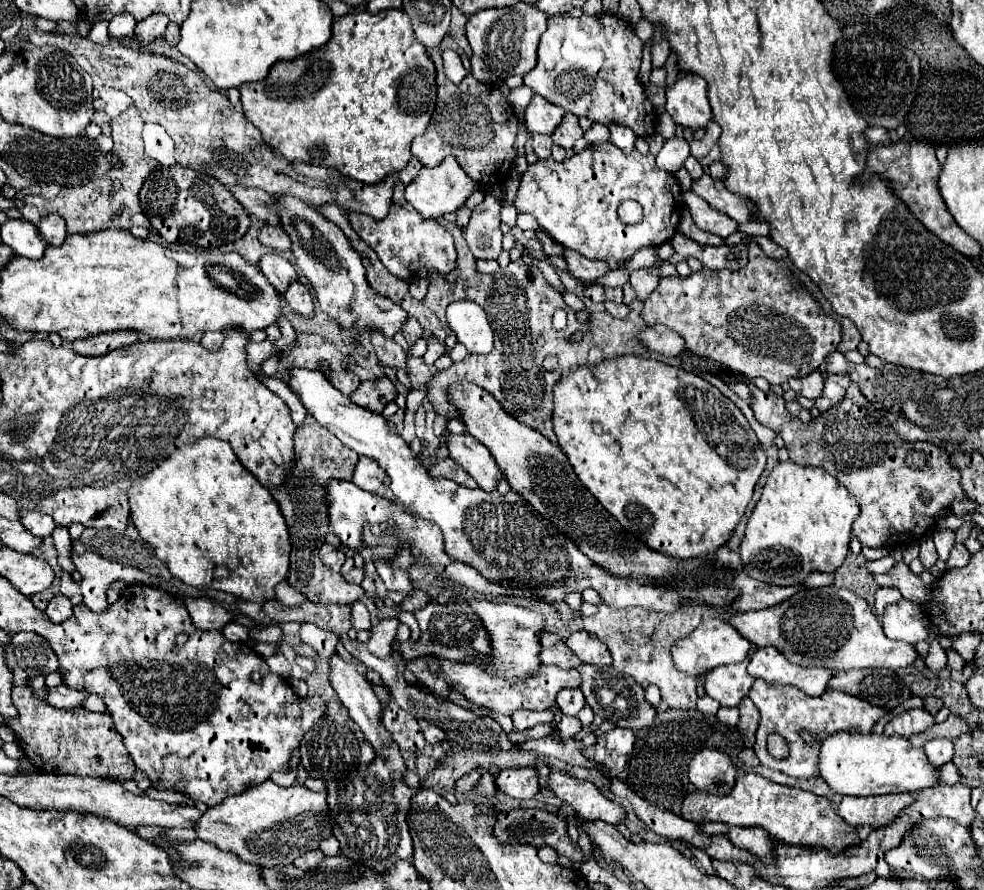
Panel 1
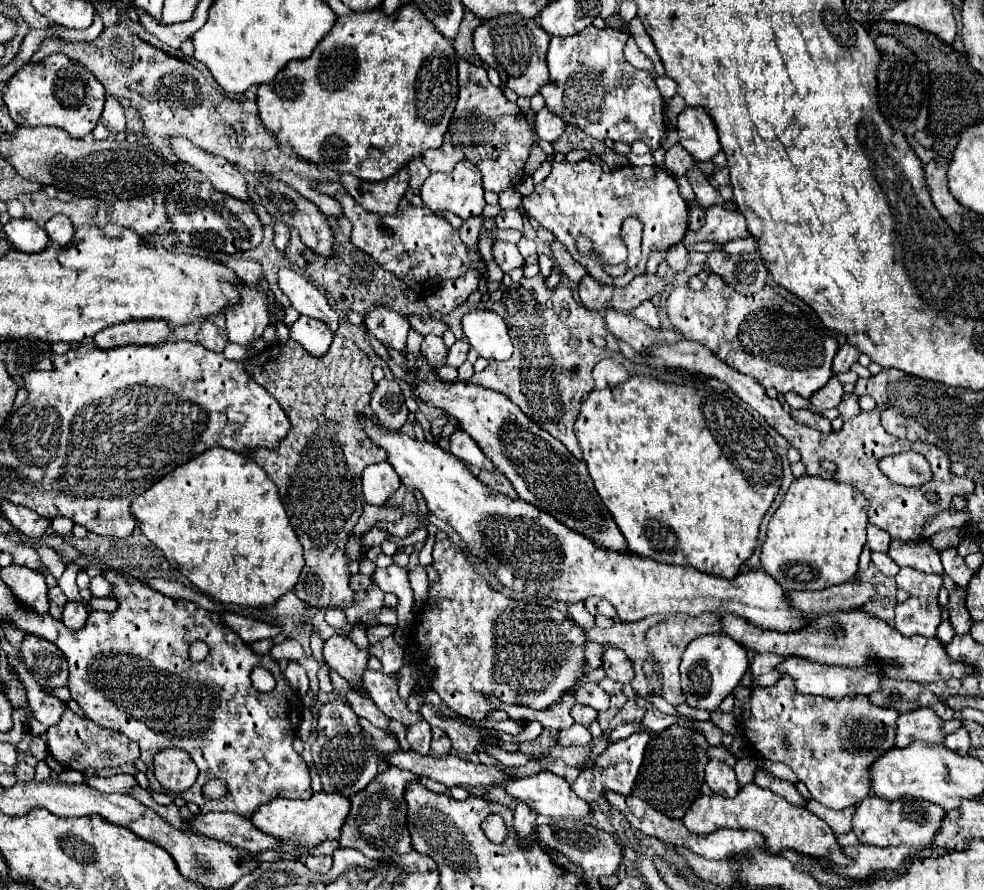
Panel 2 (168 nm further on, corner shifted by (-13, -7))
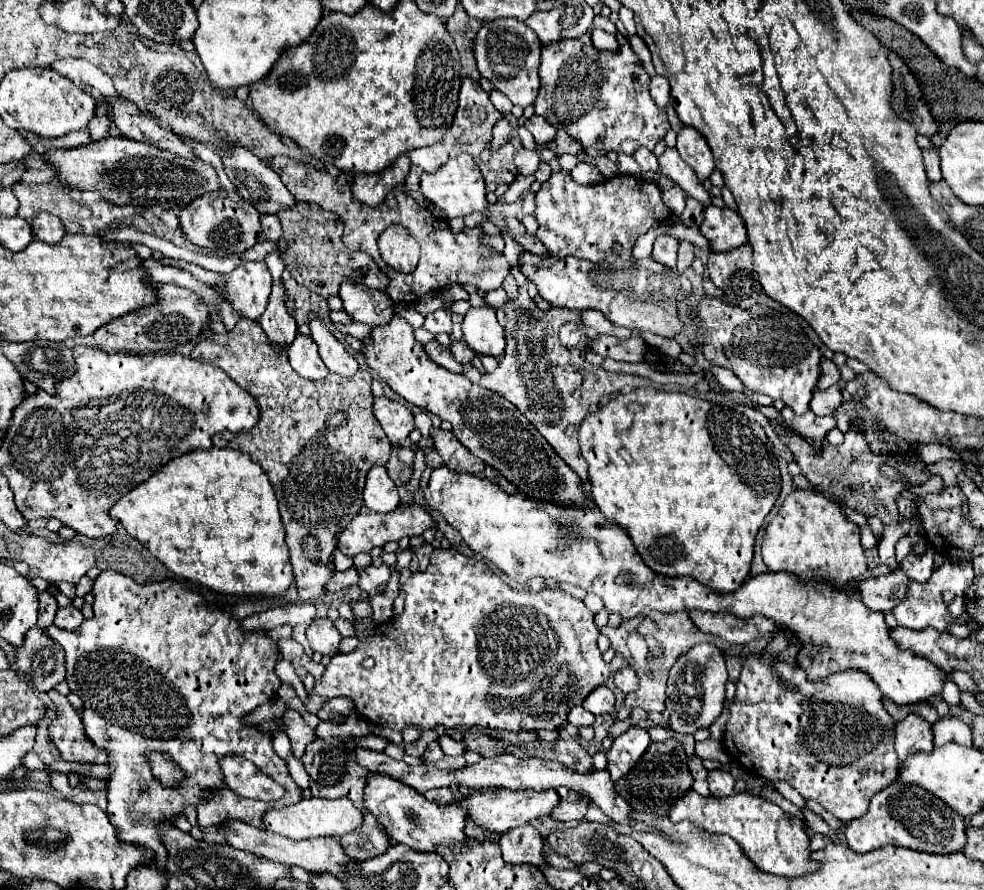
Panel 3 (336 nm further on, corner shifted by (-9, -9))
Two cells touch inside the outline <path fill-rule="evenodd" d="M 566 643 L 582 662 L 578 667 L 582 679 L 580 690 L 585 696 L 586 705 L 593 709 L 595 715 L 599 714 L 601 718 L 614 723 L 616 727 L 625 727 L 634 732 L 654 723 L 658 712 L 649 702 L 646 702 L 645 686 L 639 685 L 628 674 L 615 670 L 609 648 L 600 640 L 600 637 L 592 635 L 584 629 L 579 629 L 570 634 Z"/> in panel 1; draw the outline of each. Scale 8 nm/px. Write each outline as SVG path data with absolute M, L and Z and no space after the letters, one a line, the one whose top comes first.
M584 629L572 632L566 643L584 664L604 667L613 663L613 658L607 645L600 640L600 637L592 635L592 633Z
M582 663L578 671L582 679L580 690L585 696L586 705L593 709L595 715L599 714L605 721L614 723L616 727L625 727L634 732L654 723L658 712L646 702L645 686L639 685L631 676L615 670L613 665L597 667Z

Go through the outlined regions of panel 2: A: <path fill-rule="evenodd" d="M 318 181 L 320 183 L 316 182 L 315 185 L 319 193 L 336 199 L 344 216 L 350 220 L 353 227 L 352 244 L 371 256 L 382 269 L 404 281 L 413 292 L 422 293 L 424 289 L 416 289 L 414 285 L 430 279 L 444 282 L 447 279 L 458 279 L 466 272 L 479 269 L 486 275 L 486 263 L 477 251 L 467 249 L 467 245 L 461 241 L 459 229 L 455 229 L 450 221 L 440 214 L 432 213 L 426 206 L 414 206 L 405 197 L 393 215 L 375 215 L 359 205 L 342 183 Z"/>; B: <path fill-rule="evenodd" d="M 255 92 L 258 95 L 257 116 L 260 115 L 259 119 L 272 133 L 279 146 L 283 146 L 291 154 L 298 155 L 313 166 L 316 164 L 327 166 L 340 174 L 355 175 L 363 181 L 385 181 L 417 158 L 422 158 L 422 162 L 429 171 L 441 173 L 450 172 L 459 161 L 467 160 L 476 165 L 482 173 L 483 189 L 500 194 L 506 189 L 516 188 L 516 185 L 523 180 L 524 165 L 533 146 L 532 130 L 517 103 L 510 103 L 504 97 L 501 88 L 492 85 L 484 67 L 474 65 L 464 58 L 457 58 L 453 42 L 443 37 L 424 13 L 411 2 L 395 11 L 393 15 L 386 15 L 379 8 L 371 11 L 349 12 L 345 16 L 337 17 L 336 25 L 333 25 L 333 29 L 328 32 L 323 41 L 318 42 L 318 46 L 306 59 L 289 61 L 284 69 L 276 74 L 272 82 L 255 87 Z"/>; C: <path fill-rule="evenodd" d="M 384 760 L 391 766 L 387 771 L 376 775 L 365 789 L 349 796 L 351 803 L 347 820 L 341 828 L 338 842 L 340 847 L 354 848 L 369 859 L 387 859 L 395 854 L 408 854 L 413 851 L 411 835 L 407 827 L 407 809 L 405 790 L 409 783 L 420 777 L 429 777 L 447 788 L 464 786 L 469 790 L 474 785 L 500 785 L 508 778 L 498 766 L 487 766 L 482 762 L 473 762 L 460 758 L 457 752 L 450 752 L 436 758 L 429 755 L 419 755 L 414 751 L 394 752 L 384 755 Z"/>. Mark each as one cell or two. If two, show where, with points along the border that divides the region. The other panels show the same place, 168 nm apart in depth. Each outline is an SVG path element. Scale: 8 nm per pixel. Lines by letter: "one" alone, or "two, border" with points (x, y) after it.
A: one
B: two, border (457, 58), (458, 90), (451, 119), (441, 144), (436, 148), (426, 149), (421, 157)
C: two, border (391, 766), (412, 771), (419, 777)

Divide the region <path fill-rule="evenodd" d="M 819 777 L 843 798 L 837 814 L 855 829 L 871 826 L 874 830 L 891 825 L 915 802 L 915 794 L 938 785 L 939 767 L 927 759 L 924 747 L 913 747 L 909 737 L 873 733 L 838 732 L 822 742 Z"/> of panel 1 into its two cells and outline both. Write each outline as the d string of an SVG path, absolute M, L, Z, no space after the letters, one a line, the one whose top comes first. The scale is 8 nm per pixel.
M838 732L828 736L822 742L819 756L819 777L827 783L835 794L851 797L883 796L888 794L909 793L915 795L922 790L938 785L939 767L933 766L927 759L924 747L913 747L909 737L873 733L858 734L854 732Z
M909 793L868 797L846 795L836 811L848 826L857 829L858 826L867 825L877 830L891 825L913 802L915 797Z

